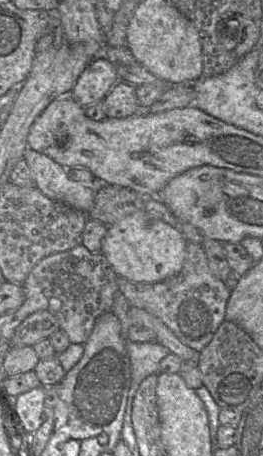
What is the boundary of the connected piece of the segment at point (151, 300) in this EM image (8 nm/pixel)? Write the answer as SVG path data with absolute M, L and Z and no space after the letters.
M190 242L186 251L182 269L168 279L138 283L118 277L117 284L130 306L144 309L158 317L184 345L200 353L226 319L226 305L231 290L212 273L201 244Z

